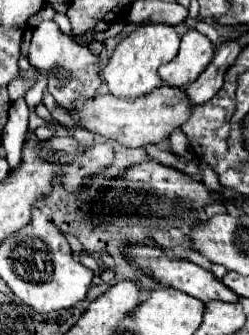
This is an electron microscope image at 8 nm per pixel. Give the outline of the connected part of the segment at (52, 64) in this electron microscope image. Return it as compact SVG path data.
M53 20L41 22L33 30L31 48L29 48L29 62L33 68L45 70L45 74L49 78L47 90L63 106L71 106L77 100L91 100L97 94L97 88L101 86L99 56L93 54L93 50L89 46L81 46L71 36L63 34Z

